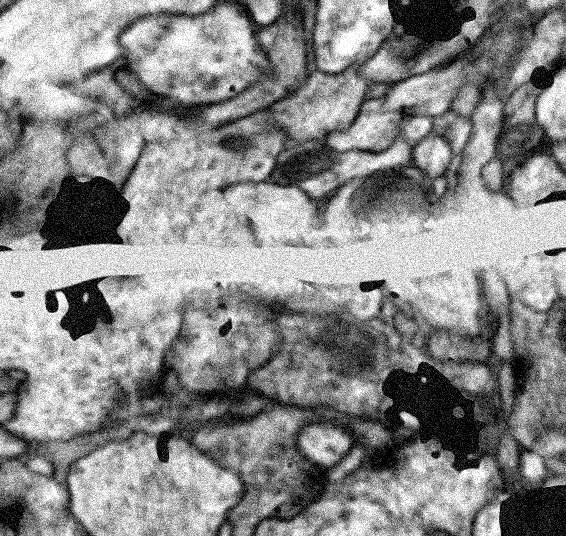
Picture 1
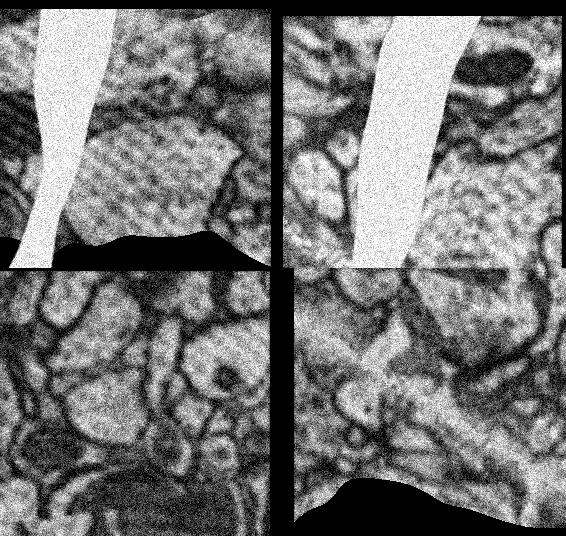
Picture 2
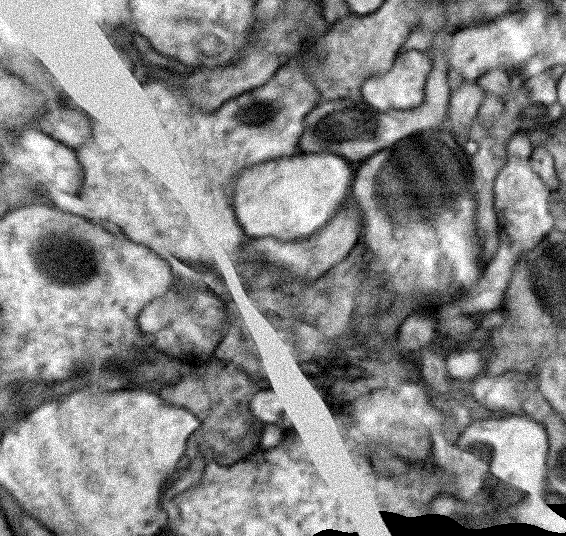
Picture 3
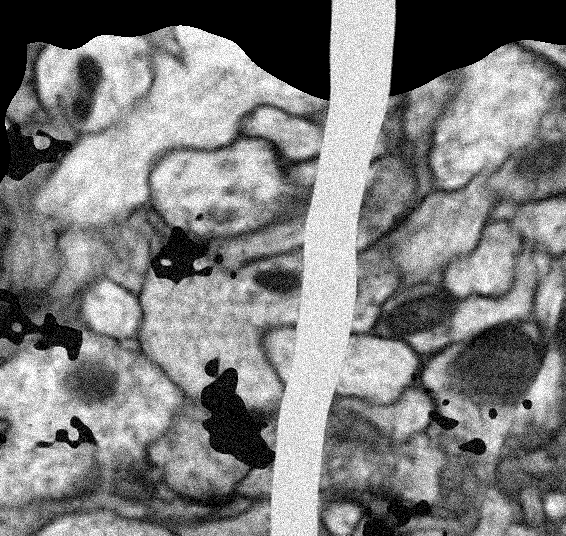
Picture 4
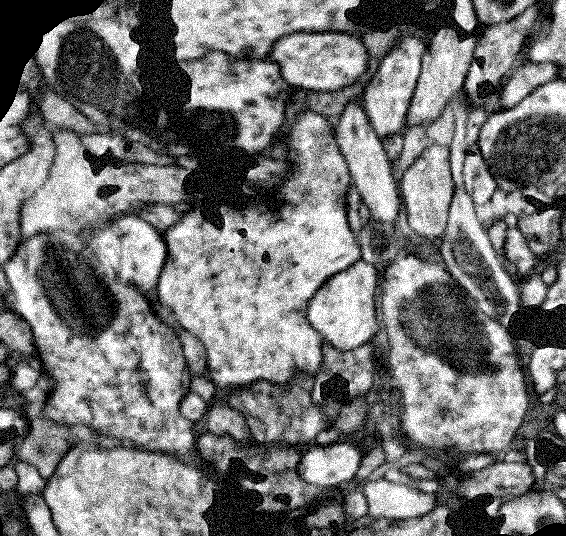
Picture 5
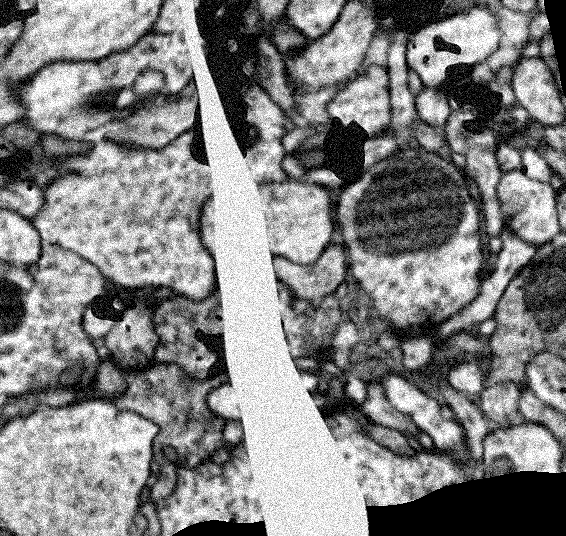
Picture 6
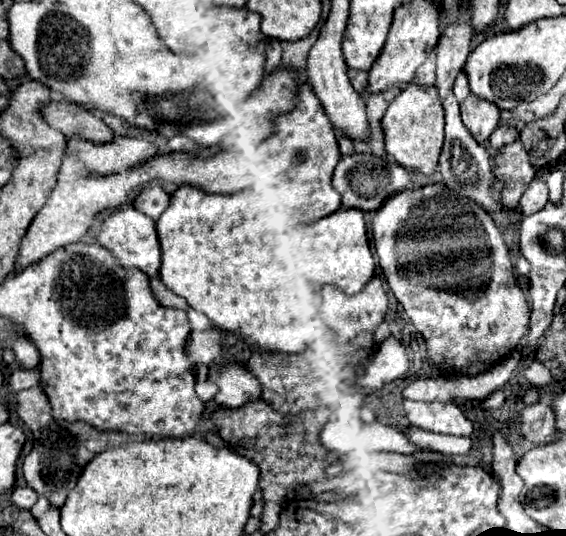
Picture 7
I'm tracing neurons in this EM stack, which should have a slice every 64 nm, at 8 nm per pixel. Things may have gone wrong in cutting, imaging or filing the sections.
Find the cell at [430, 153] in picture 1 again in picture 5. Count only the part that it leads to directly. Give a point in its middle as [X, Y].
[479, 185]

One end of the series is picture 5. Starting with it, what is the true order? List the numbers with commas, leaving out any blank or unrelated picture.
5, 7, 2, 6, 3, 4, 1

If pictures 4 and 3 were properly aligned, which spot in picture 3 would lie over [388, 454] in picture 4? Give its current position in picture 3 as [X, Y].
[301, 296]

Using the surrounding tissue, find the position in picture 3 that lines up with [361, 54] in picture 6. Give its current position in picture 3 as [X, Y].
[405, 37]

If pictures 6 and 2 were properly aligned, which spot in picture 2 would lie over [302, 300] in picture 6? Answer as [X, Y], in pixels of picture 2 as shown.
[354, 298]

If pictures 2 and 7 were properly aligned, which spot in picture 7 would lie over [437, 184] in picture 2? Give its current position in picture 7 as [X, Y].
[176, 215]

